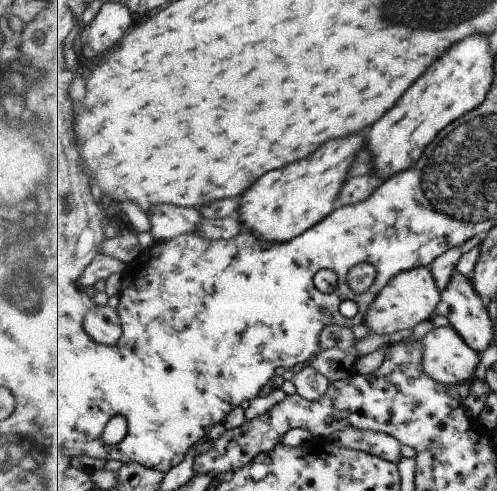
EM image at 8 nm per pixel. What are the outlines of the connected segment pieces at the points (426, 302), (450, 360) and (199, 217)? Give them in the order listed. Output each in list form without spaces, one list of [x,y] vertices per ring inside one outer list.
[[[418,267],[398,274],[390,284],[387,284],[367,314],[365,325],[371,334],[378,335],[403,332],[403,330],[412,331],[421,322],[431,320],[441,302],[442,291],[438,288],[434,274],[429,267]]]
[[[449,325],[434,328],[423,338],[423,371],[443,385],[470,383],[481,355],[463,341],[458,330]]]
[[[159,205],[148,214],[154,242],[168,242],[194,233],[205,216],[197,208]]]

